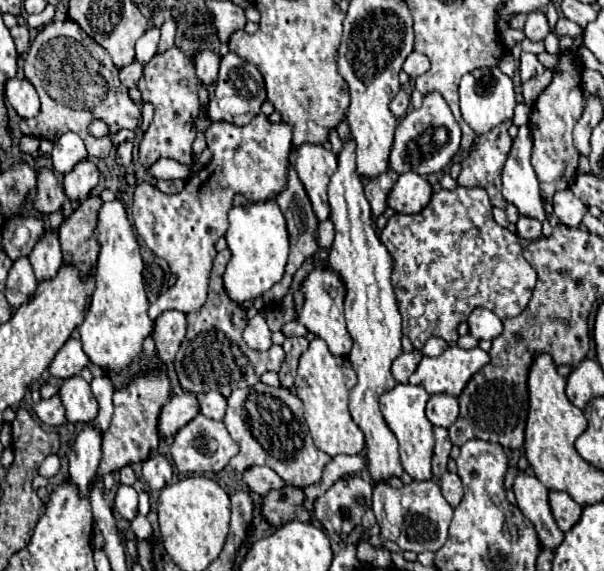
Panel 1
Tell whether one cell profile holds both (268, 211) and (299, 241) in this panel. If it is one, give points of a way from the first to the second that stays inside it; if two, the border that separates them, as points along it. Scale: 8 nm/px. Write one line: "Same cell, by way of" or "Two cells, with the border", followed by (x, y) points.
Two cells, with the border (263, 295), (274, 284), (282, 280), (289, 256), (289, 234), (286, 219), (280, 210), (279, 204), (276, 204), (274, 199)

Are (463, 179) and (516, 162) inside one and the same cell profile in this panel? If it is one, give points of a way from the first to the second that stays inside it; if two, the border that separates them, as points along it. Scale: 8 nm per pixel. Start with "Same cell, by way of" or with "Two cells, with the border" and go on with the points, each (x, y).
Two cells, with the border (509, 203), (502, 196), (501, 173), (504, 162), (508, 157), (508, 152), (512, 149), (513, 139)

